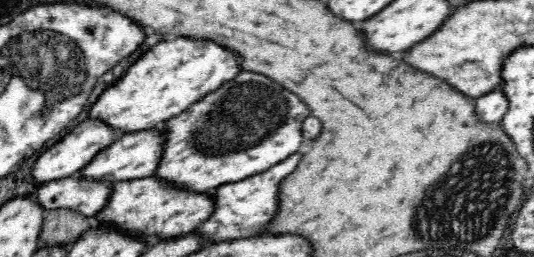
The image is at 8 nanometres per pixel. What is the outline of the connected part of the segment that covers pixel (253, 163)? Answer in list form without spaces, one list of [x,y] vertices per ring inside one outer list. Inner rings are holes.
[[[244,71],[220,91],[202,97],[202,101],[164,123],[167,147],[156,176],[174,181],[180,188],[203,192],[262,173],[298,151],[302,123],[310,117],[308,109],[300,97],[276,81]]]

